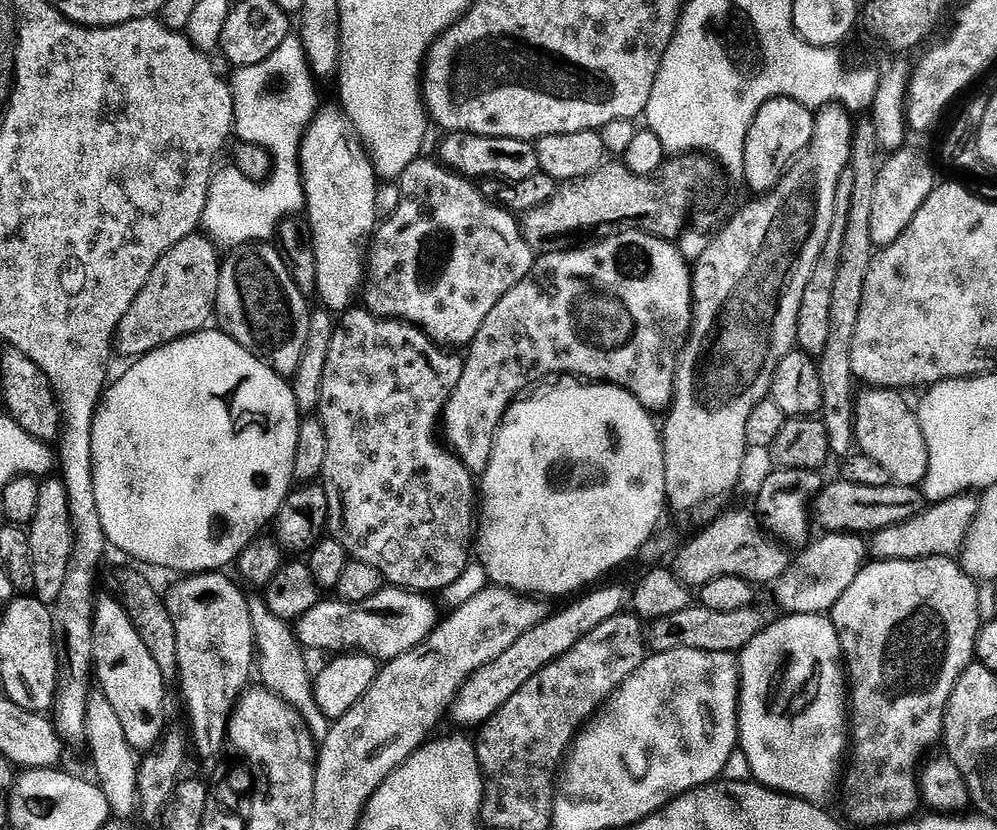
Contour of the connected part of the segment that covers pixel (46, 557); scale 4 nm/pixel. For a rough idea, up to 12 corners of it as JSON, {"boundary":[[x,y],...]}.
{"boundary":[[40,484],[31,591],[56,606],[73,543],[64,485]]}

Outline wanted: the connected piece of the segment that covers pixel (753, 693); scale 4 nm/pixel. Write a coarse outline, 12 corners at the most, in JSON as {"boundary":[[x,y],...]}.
{"boundary":[[827,615],[739,653],[755,783],[824,802],[842,772],[846,672]]}

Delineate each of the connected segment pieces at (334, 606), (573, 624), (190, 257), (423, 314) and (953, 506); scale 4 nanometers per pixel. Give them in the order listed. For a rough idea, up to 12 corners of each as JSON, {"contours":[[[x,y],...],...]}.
{"contours":[[[385,586],[366,602],[321,599],[301,645],[387,662],[437,627],[427,595]],[[599,588],[522,634],[452,701],[473,730],[583,636],[621,615],[629,593]],[[187,236],[158,262],[122,318],[131,358],[205,331],[221,253]],[[427,158],[366,256],[367,311],[468,346],[534,253]],[[956,496],[871,533],[878,560],[955,557],[980,509]]]}

